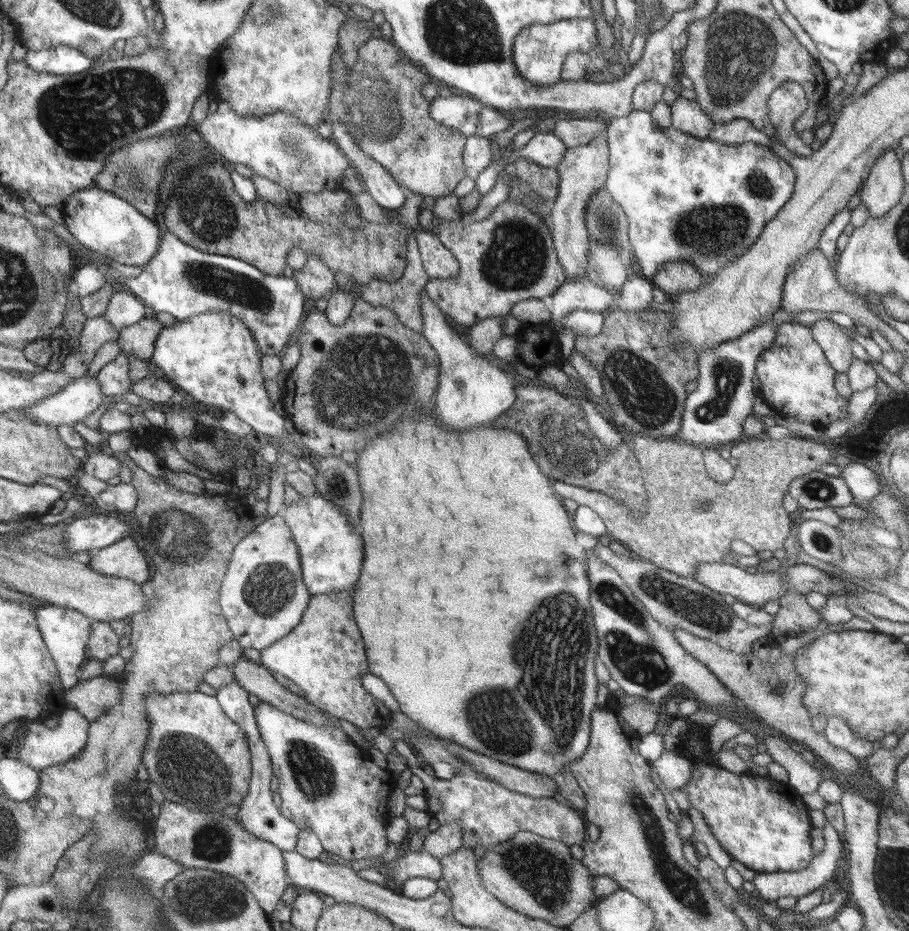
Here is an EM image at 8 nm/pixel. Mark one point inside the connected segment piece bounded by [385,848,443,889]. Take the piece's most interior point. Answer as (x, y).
(421, 864)

